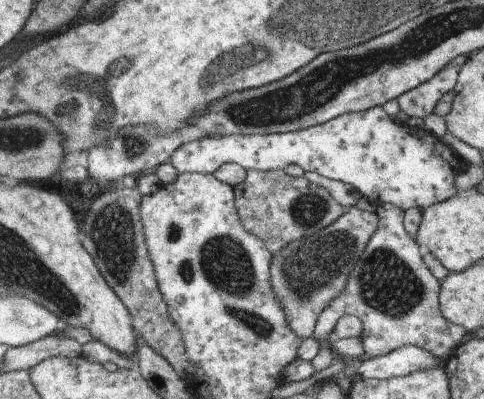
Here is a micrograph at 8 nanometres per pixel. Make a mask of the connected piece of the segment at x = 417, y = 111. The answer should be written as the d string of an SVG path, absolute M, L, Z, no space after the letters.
M467 55L458 56L443 70L438 71L433 78L420 83L406 94L400 95L397 100L401 111L405 112L408 118L421 119L421 117L429 115L433 111L435 103L439 101L439 97L455 85L455 79L458 79L457 73L460 73L461 67L466 61Z

